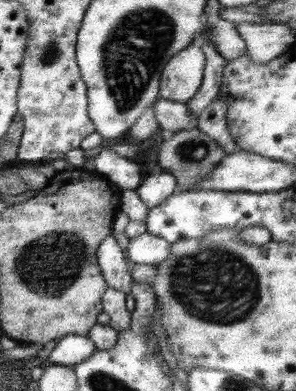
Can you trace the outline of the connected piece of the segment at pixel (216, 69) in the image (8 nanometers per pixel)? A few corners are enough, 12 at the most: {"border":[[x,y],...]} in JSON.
{"border":[[203,37],[201,84],[185,103],[197,118],[217,94],[225,59]]}

